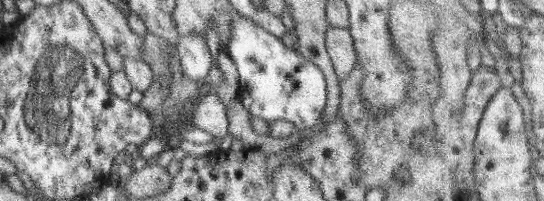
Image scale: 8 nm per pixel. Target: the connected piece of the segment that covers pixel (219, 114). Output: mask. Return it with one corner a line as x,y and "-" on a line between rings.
211,88
202,95
192,110
193,126
214,137
223,138
228,133
226,106
218,97
218,90

